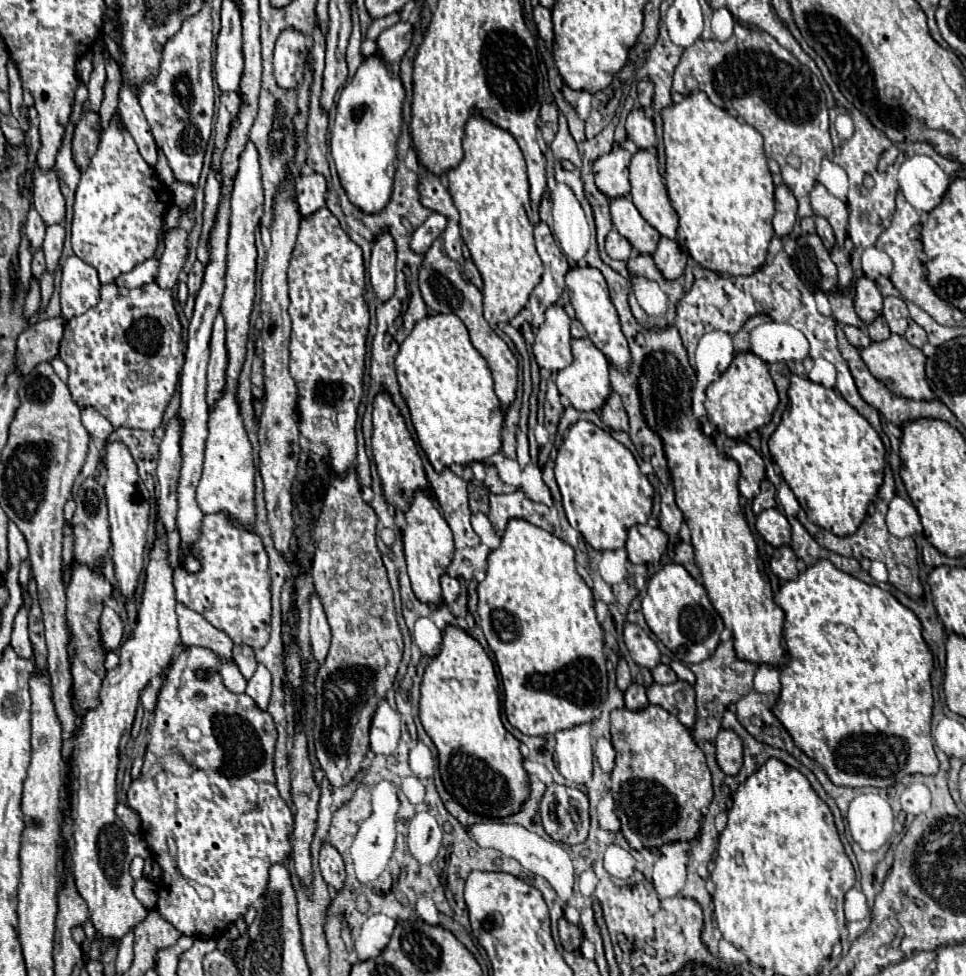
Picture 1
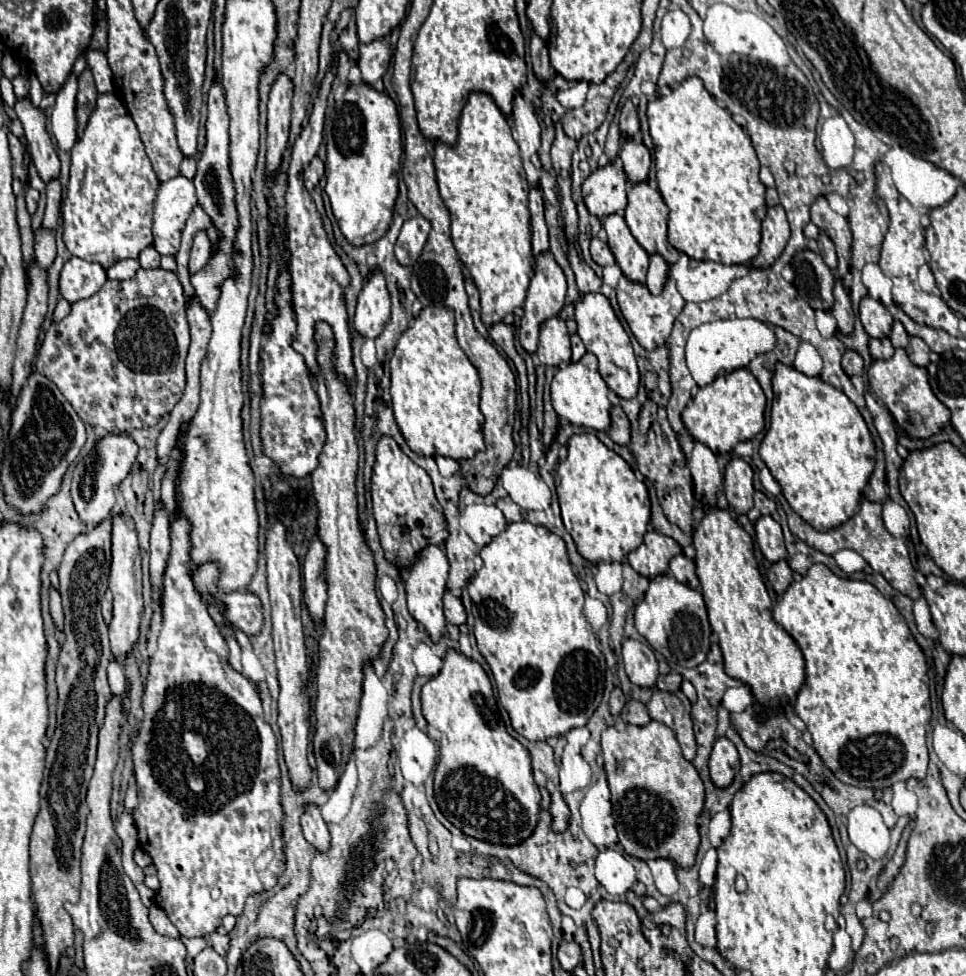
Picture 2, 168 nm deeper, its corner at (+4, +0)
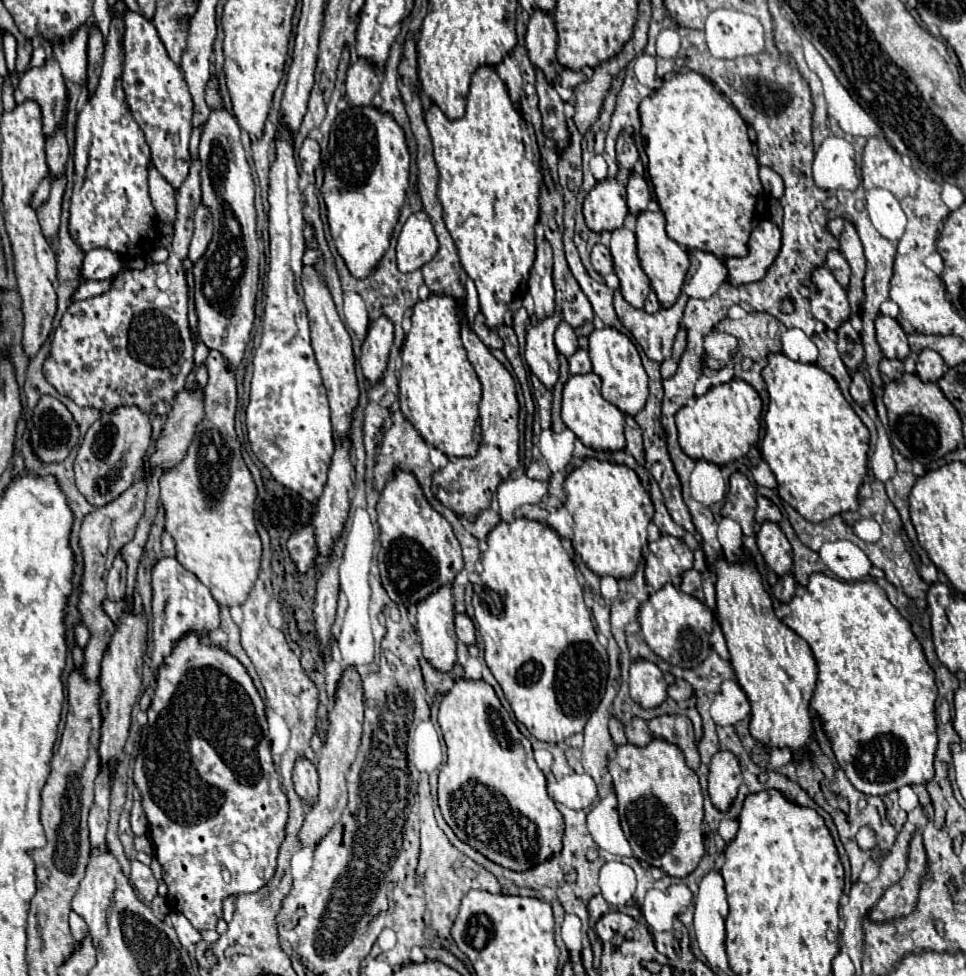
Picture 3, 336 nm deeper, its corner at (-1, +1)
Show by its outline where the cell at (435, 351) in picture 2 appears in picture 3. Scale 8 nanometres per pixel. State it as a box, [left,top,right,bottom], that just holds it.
[400,295,482,457]

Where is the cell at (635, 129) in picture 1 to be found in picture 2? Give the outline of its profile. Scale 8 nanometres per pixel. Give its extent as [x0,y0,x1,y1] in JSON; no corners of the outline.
[619,138,651,184]

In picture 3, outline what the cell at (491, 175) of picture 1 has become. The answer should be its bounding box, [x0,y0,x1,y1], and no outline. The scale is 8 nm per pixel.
[426,67,542,329]

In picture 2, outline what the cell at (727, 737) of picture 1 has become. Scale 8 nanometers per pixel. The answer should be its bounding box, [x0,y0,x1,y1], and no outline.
[709,738,739,788]

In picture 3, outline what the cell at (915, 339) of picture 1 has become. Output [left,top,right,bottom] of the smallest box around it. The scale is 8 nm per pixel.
[916,349,944,381]

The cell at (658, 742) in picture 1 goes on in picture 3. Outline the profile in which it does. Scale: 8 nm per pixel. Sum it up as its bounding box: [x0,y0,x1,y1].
[608,737,706,877]

